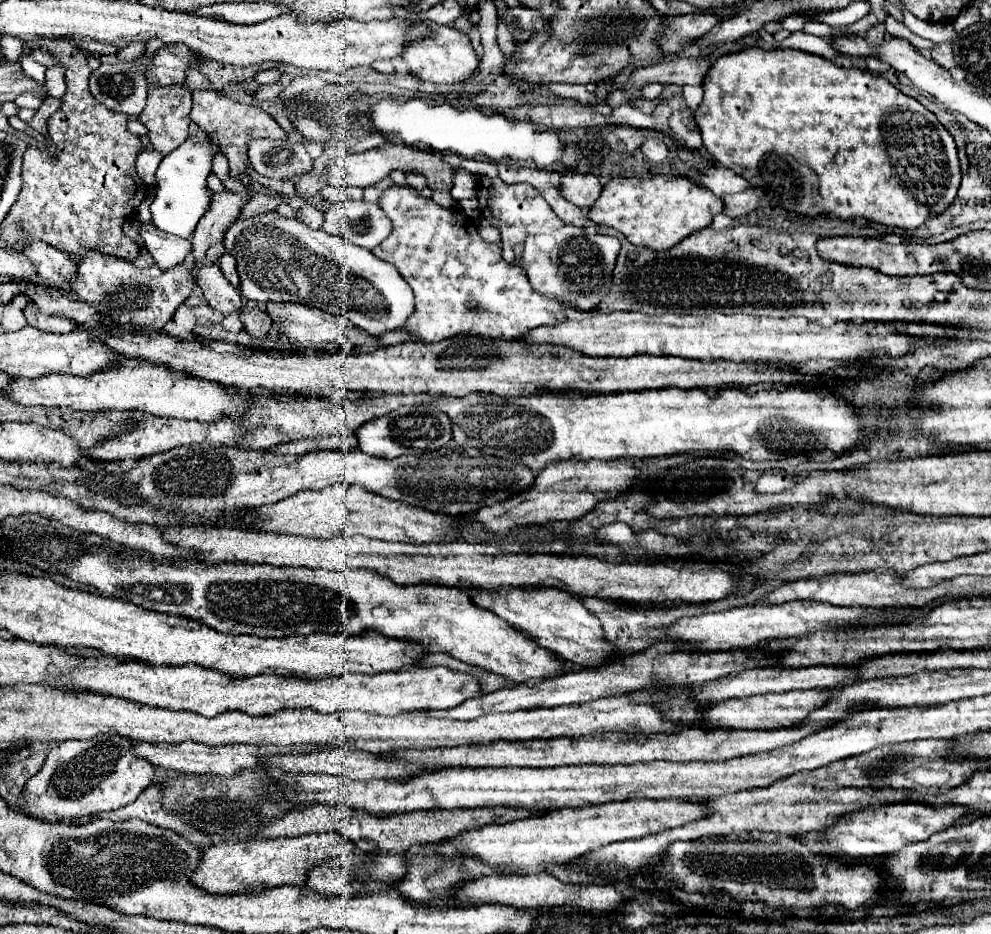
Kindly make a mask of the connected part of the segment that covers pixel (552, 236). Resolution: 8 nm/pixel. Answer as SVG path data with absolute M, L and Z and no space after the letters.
M484 178L482 186L478 186L478 202L484 218L492 220L490 224L500 230L502 258L522 266L536 292L584 312L598 308L608 296L620 252L618 238L590 234L590 230L564 224L530 184L506 184L500 178Z

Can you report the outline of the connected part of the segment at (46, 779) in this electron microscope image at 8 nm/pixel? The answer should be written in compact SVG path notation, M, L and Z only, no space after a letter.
M104 734L104 736L96 736L92 740L68 740L68 742L56 744L48 752L48 758L46 758L44 766L40 768L40 772L36 776L32 776L26 782L24 790L20 792L18 808L22 812L26 812L28 816L40 818L46 822L70 822L74 818L116 810L116 808L122 808L122 806L134 802L138 798L138 794L152 784L152 780L154 780L154 766L150 762L136 758L130 752L130 740L126 740L126 738Z

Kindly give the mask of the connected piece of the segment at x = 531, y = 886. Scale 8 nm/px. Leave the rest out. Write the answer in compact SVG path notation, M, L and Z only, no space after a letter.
M540 872L536 876L484 876L462 884L456 892L456 902L452 906L478 906L478 904L504 904L514 908L554 908L554 906L578 906L590 912L608 912L624 902L620 890L612 884L564 884L558 878Z

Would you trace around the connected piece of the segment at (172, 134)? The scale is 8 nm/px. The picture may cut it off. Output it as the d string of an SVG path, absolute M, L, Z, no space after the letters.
M162 86L162 88L150 90L148 104L140 114L140 122L150 130L148 138L154 150L162 152L162 156L168 156L168 152L176 150L188 138L188 126L192 122L190 108L192 108L192 92L184 86Z

